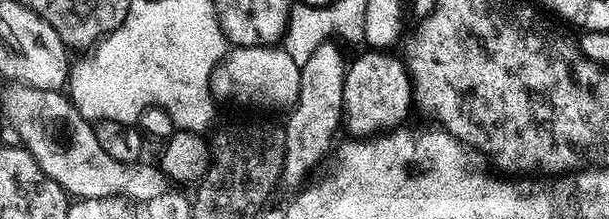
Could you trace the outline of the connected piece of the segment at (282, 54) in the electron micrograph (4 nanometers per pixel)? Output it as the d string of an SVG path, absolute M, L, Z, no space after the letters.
M275 44L232 47L213 70L211 88L220 101L233 100L239 104L287 110L298 100L300 70L300 65L284 47Z

